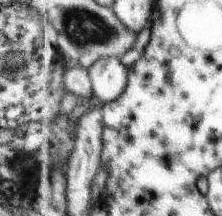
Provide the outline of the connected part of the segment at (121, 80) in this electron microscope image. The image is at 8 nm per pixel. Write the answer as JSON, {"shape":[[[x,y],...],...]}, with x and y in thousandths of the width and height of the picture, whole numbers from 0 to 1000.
{"shape":[[[536,269],[441,278],[401,324],[419,435],[473,486],[527,468],[577,398],[581,324]]]}

